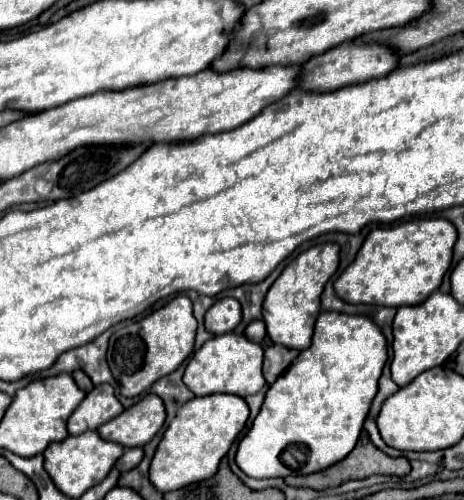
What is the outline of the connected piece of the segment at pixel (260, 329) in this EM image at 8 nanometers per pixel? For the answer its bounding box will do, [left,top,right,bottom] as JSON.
[244,321,266,343]

